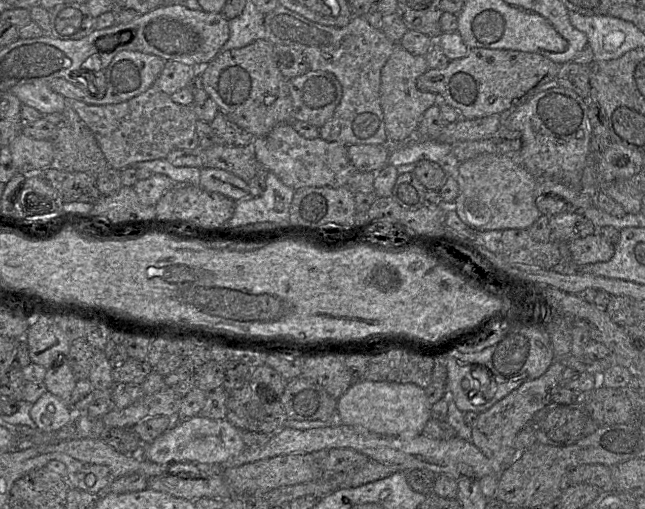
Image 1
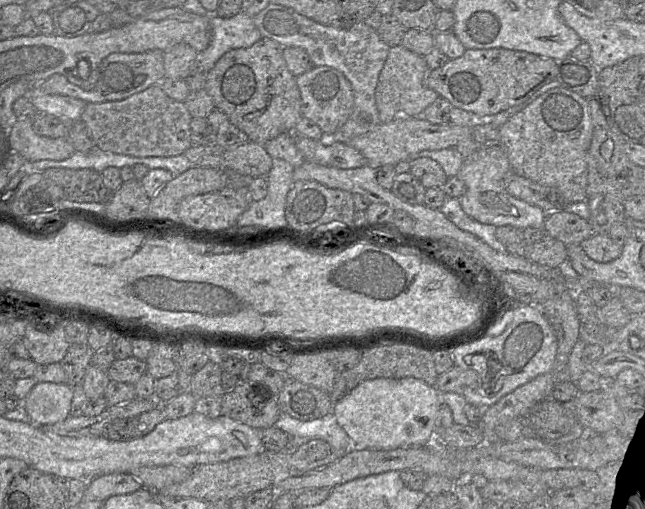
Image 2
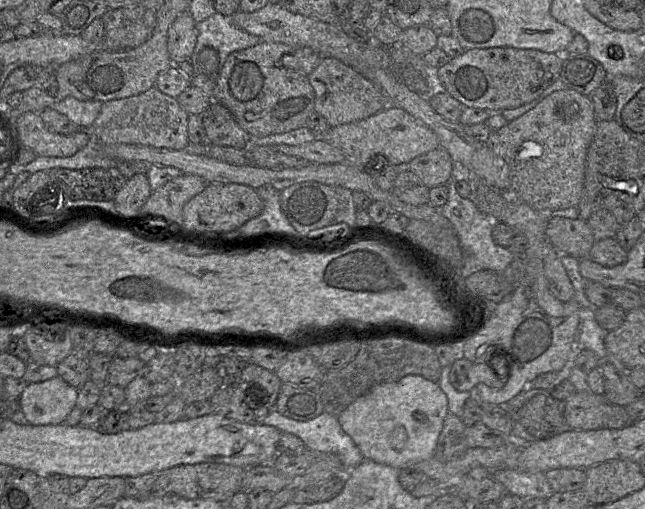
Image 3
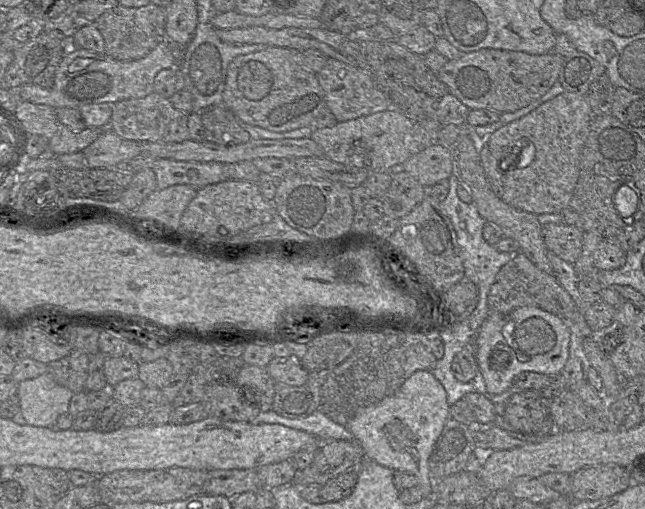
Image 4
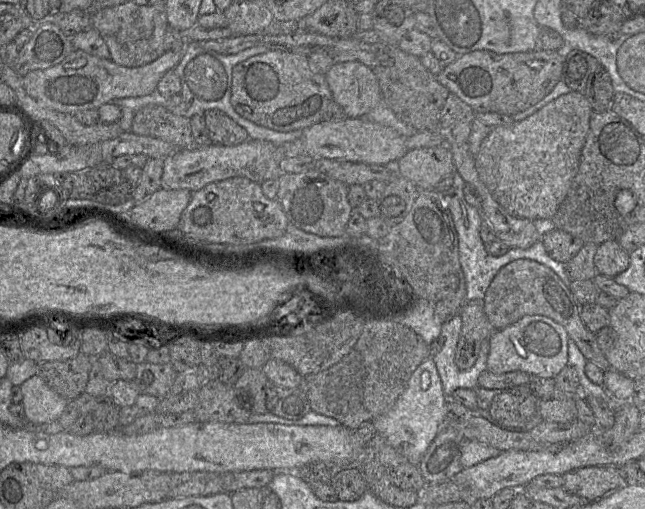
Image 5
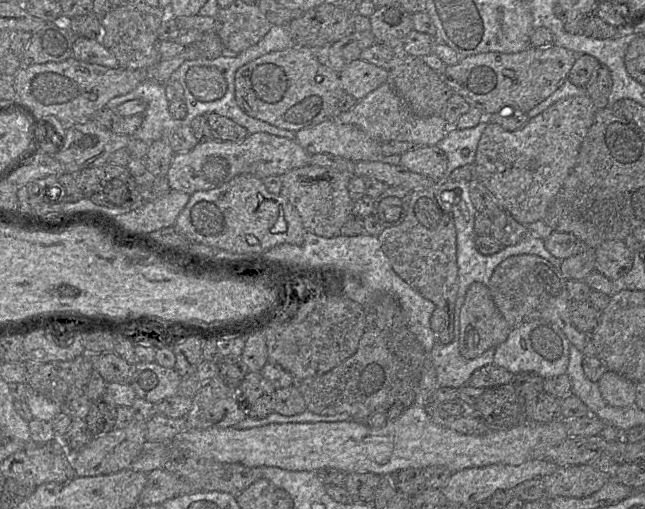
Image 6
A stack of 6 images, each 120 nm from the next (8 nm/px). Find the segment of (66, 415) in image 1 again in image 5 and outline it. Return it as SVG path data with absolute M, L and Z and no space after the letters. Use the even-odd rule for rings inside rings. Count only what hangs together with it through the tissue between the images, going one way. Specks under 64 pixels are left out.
M33 375L21 385L25 421L41 425L59 420L69 400L54 391L40 375Z

